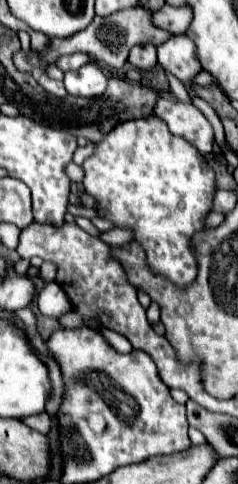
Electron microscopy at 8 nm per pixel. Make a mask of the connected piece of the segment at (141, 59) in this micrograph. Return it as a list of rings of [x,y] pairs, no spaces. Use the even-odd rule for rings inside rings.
[[[140,44],[140,46],[134,46],[130,50],[130,58],[128,62],[140,70],[140,72],[146,72],[146,70],[152,70],[156,66],[156,46],[152,44]]]

